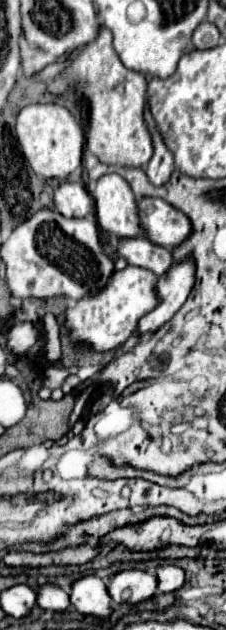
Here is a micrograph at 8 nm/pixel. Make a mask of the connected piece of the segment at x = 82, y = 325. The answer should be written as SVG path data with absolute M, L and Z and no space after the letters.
M127 266L125 270L115 272L111 276L111 282L107 282L107 286L99 294L87 296L67 310L65 326L73 342L89 344L93 350L99 350L99 352L105 352L123 344L135 332L137 320L157 306L155 282L157 282L157 276L151 274L151 270L143 270L139 266Z

